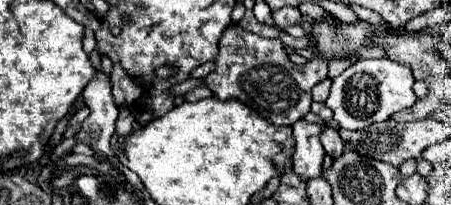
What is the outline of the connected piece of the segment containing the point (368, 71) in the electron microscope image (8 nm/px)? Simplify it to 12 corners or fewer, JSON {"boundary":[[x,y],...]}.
{"boundary":[[358,61],[332,79],[326,105],[364,129],[414,105],[408,65]]}

